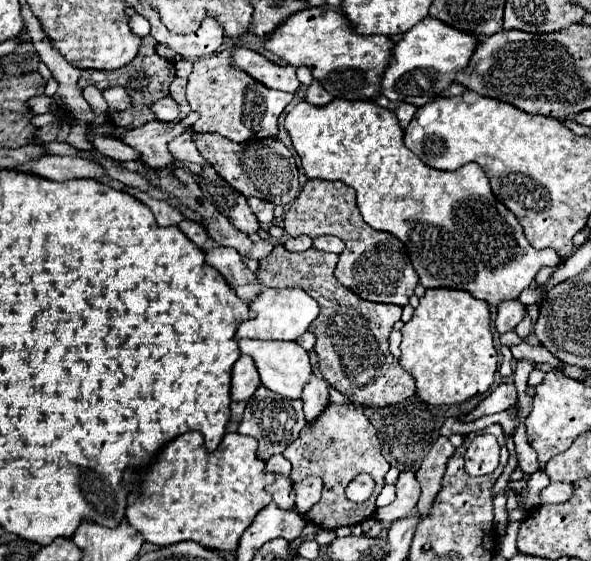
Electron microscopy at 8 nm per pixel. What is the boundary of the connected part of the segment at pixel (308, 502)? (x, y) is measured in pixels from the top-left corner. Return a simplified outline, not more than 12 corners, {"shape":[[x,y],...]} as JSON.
{"shape":[[319,477],[295,483],[295,509],[305,513],[321,499]]}

